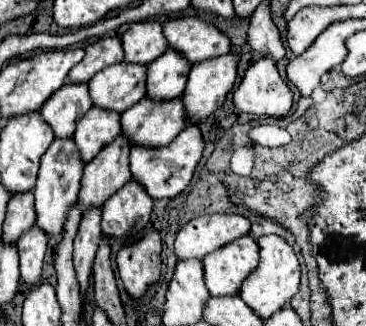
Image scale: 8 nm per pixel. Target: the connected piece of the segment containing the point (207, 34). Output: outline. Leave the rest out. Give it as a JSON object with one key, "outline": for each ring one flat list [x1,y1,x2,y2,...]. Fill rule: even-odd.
{"outline":[[183,16,165,22,163,36,169,48,177,50,191,66,229,52,229,38,199,16]]}

